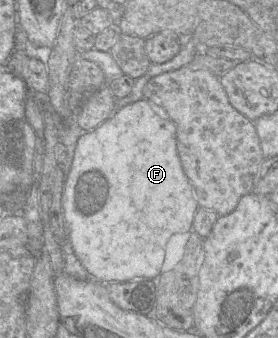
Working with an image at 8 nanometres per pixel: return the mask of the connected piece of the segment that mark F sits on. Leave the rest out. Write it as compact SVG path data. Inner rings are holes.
M142 98L122 107L98 127L81 135L65 178L62 208L67 238L91 279L109 284L138 277L159 277L170 239L176 234L193 232L199 210L178 155L175 124L166 111Z

